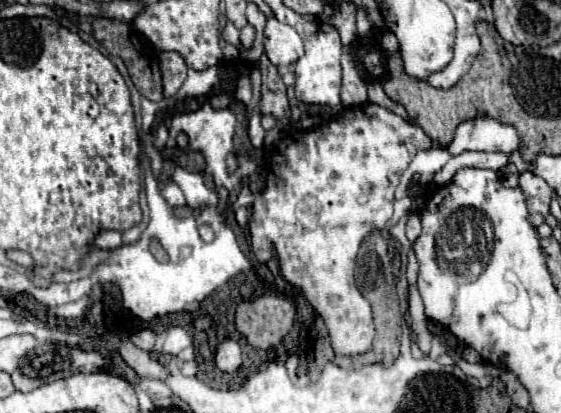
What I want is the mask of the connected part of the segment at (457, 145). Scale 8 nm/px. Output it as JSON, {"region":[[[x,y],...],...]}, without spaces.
{"region":[[[476,117],[464,121],[456,129],[456,137],[448,151],[460,155],[464,151],[502,151],[512,153],[520,145],[520,137],[514,127],[504,125],[492,117]]]}

